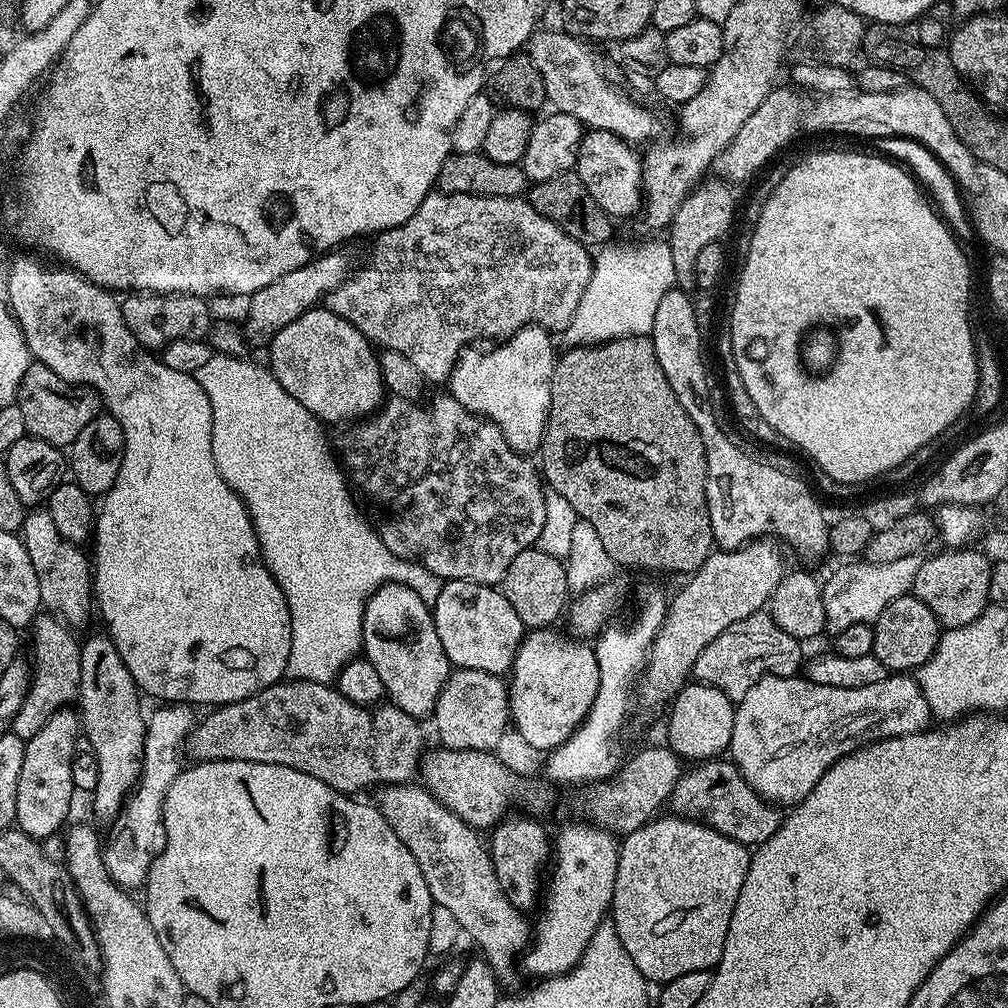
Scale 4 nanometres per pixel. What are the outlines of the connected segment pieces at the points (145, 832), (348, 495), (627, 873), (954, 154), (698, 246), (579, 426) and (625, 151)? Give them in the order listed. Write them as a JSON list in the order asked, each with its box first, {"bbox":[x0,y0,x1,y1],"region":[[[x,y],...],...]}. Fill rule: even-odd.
[{"bbox":[102,704,198,890],"region":[[[173,704],[160,706],[144,725],[144,758],[140,761],[140,776],[131,796],[124,802],[120,815],[111,821],[108,837],[102,840],[104,865],[110,878],[125,890],[143,889],[148,882],[150,866],[164,850],[164,799],[170,782],[182,770],[180,759],[185,759],[188,735],[198,723],[193,705]]]},{"bbox":[195,354,442,684],"region":[[[213,354],[210,358],[210,362],[203,364],[197,372],[195,372],[195,378],[197,382],[202,386],[202,390],[206,390],[206,398],[210,398],[210,410],[212,411],[212,457],[214,458],[214,466],[218,466],[218,474],[222,474],[222,478],[230,485],[234,491],[238,494],[238,498],[242,498],[242,502],[246,506],[246,510],[250,514],[252,519],[252,525],[256,531],[256,537],[260,543],[260,553],[264,555],[264,564],[270,570],[270,574],[278,582],[278,586],[282,590],[282,594],[286,598],[286,606],[290,610],[290,658],[288,659],[288,671],[287,675],[293,680],[305,680],[306,682],[318,682],[319,684],[332,684],[336,677],[339,676],[345,666],[351,662],[351,660],[357,659],[361,655],[362,645],[364,642],[364,635],[362,634],[362,622],[364,621],[364,607],[366,602],[371,598],[383,584],[401,584],[406,586],[410,590],[414,590],[414,594],[418,594],[418,598],[422,598],[428,605],[436,603],[438,594],[440,593],[440,585],[442,583],[440,577],[435,576],[430,570],[426,570],[420,564],[414,560],[403,560],[400,556],[395,556],[390,550],[386,550],[386,546],[380,541],[380,535],[374,531],[371,523],[367,524],[366,521],[360,517],[360,512],[356,509],[356,504],[352,501],[354,497],[353,489],[350,487],[349,481],[346,479],[346,473],[337,457],[334,455],[333,445],[330,440],[324,437],[324,431],[326,431],[325,425],[321,421],[316,419],[314,414],[310,414],[310,410],[306,410],[306,406],[302,406],[302,402],[298,402],[298,398],[290,398],[290,394],[286,394],[286,390],[282,390],[282,386],[278,382],[278,378],[267,367],[264,368],[260,364],[255,364],[252,358],[241,358],[239,356],[222,356],[219,354]]]},{"bbox":[610,815,752,982],"region":[[[657,815],[619,841],[618,874],[614,878],[610,909],[610,918],[627,954],[648,982],[667,982],[682,978],[682,974],[715,969],[722,958],[734,902],[738,902],[738,890],[742,890],[742,882],[746,882],[746,870],[752,861],[749,845],[734,842],[734,838],[718,834],[718,830],[699,820],[664,815]]]},{"bbox":[802,86,980,189],"region":[[[905,86],[893,92],[853,90],[845,96],[826,96],[807,109],[802,121],[812,132],[845,132],[848,136],[900,137],[920,143],[940,160],[961,189],[975,189],[980,182],[980,168],[973,152],[954,134],[950,118],[925,88]]]},{"bbox":[666,178,736,292],"region":[[[719,178],[705,179],[703,183],[692,189],[691,194],[683,200],[682,206],[672,216],[672,221],[668,225],[670,237],[666,243],[671,246],[675,285],[681,291],[690,292],[695,289],[694,261],[698,258],[698,253],[705,246],[717,243],[724,228],[732,224],[732,215],[736,212],[736,200],[728,188],[731,187]]]},{"bbox":[538,335,714,572],"region":[[[651,335],[627,336],[617,340],[608,340],[604,344],[594,344],[582,348],[568,348],[559,353],[554,374],[552,375],[552,393],[550,394],[550,410],[548,421],[544,427],[544,440],[538,449],[539,467],[543,479],[551,491],[562,495],[576,511],[577,517],[586,519],[598,538],[606,554],[618,566],[624,564],[628,568],[649,568],[652,572],[697,572],[706,562],[706,558],[714,551],[708,499],[706,498],[706,450],[702,442],[702,434],[698,434],[698,426],[690,422],[690,414],[682,410],[682,402],[674,398],[674,390],[670,390],[670,382],[666,382],[666,374],[662,374],[662,366],[658,366],[658,354],[654,354],[654,342]]]},{"bbox":[574,128,645,216],"region":[[[593,128],[585,131],[582,142],[578,146],[578,158],[574,169],[578,178],[582,178],[582,186],[598,206],[608,216],[632,216],[641,211],[645,203],[644,195],[644,165],[641,153],[636,153],[631,143],[610,134],[608,130]]]}]

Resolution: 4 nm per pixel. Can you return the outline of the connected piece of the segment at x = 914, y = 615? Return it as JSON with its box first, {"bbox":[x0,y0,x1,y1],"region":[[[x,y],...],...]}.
{"bbox":[872,595,942,674],"region":[[[907,595],[902,598],[894,598],[882,614],[872,624],[874,634],[874,646],[872,654],[882,662],[892,674],[908,674],[913,670],[921,668],[932,656],[932,651],[938,646],[942,625],[940,619],[922,602],[917,596]]]}

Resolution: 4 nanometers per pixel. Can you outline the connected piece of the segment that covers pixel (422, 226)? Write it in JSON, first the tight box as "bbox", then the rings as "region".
{"bbox":[326,190,594,382],"region":[[[439,190],[429,192],[427,198],[422,202],[422,206],[418,206],[418,210],[414,210],[414,214],[410,214],[410,218],[402,226],[392,228],[389,232],[379,233],[375,237],[374,243],[376,245],[372,248],[372,253],[368,256],[368,261],[364,264],[364,269],[361,272],[353,271],[348,279],[340,285],[336,291],[329,294],[326,298],[326,307],[334,314],[338,314],[342,318],[346,318],[346,322],[350,322],[360,333],[368,340],[371,340],[373,345],[379,346],[381,349],[389,348],[390,350],[398,350],[398,354],[406,354],[406,358],[410,358],[410,362],[414,362],[414,366],[418,366],[418,370],[424,375],[425,381],[432,382],[432,380],[440,380],[440,382],[447,381],[448,377],[452,375],[456,361],[460,359],[466,346],[475,345],[477,342],[484,342],[480,340],[488,340],[487,342],[499,342],[507,340],[518,330],[523,328],[538,327],[547,328],[549,333],[560,334],[568,327],[570,318],[574,318],[574,310],[578,310],[578,302],[582,302],[582,294],[586,294],[586,286],[592,277],[592,266],[594,263],[594,256],[589,249],[585,248],[583,244],[574,242],[574,238],[570,238],[570,234],[566,234],[554,222],[550,222],[550,218],[546,218],[542,214],[538,214],[538,210],[534,210],[534,206],[530,206],[524,196],[471,196],[470,194],[450,194],[449,196]]]}

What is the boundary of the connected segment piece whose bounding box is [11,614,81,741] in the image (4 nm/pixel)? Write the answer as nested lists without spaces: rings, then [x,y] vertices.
[[[40,614],[32,621],[30,633],[32,632],[32,656],[30,655],[30,683],[26,700],[22,702],[22,708],[12,723],[12,733],[24,741],[38,734],[42,726],[46,726],[50,714],[54,714],[59,708],[69,707],[77,699],[80,690],[80,645],[79,639],[75,640],[73,629],[65,624],[63,620],[51,615]]]

